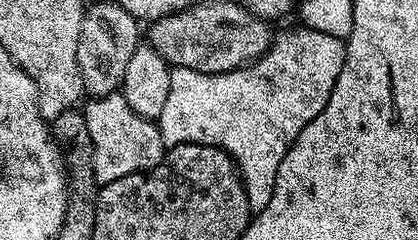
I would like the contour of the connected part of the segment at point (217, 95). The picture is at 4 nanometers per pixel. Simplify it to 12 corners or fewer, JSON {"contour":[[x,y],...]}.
{"contour":[[303,26],[242,68],[172,68],[165,145],[236,163],[253,213],[322,114],[345,41]]}

